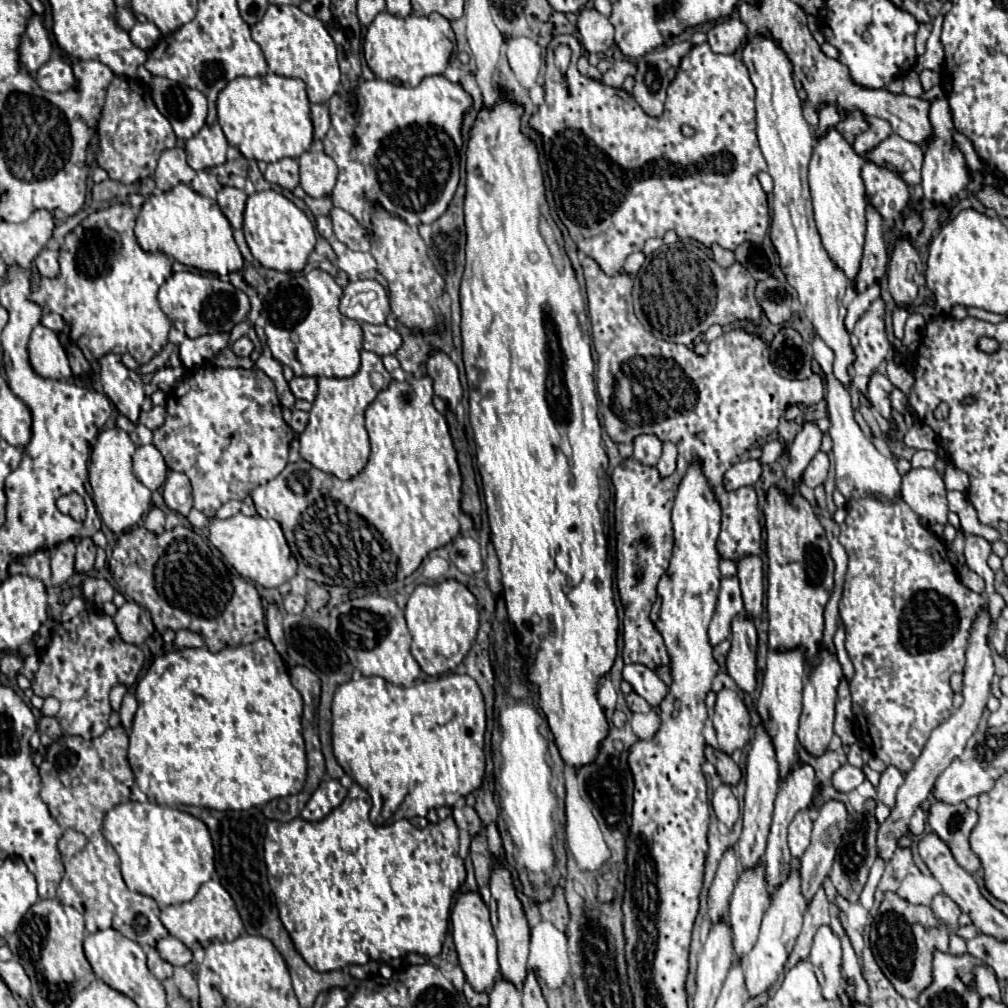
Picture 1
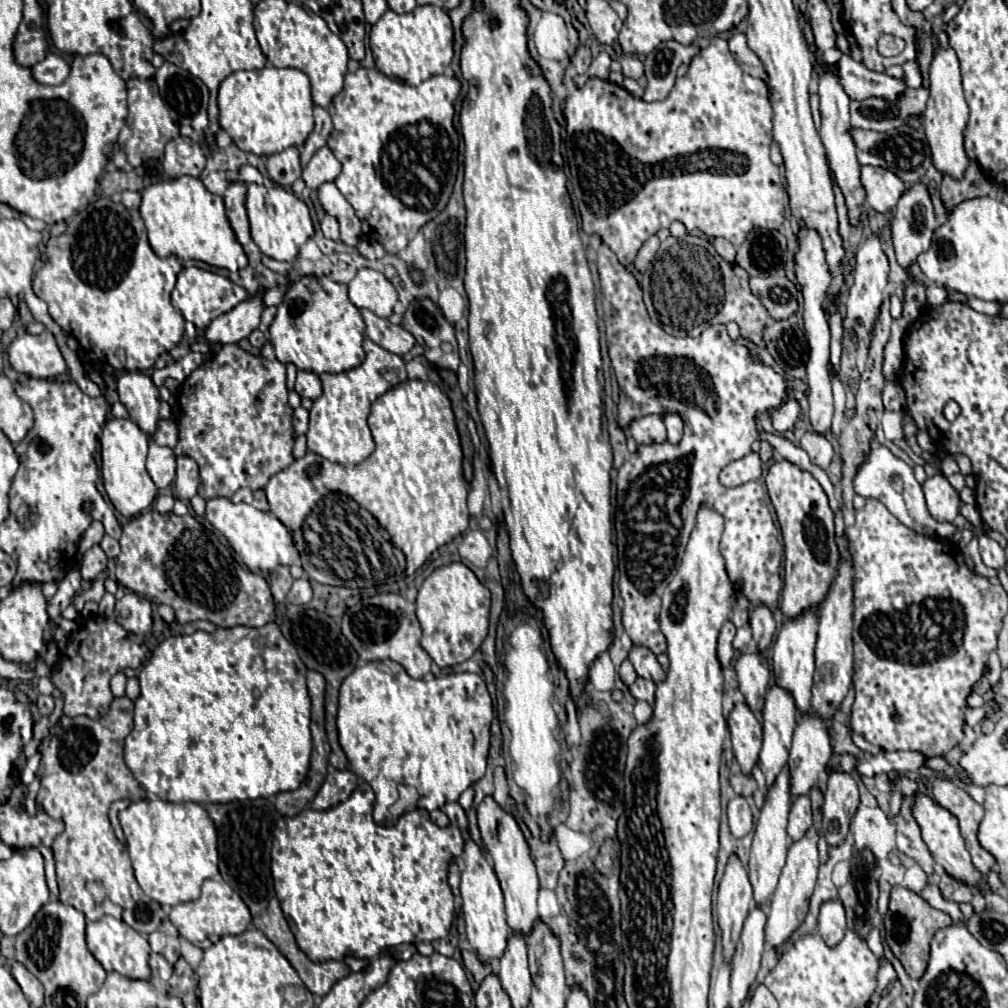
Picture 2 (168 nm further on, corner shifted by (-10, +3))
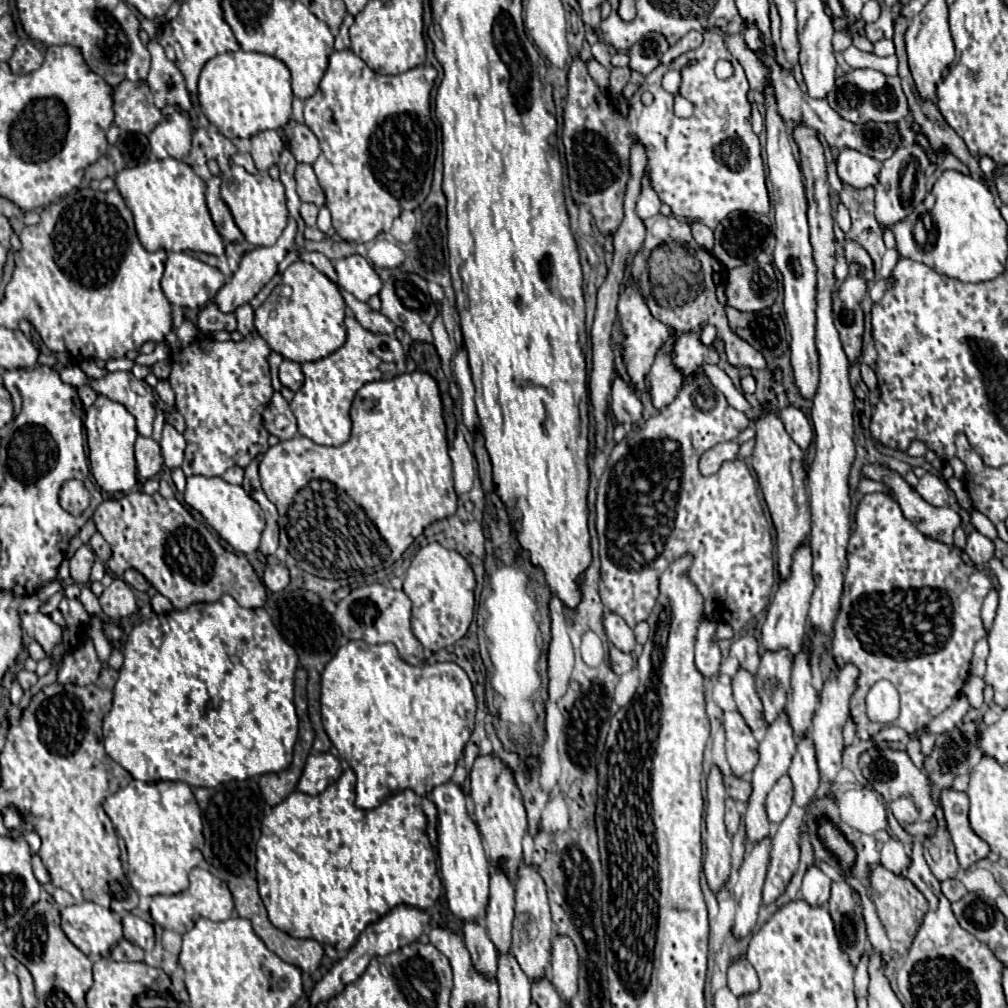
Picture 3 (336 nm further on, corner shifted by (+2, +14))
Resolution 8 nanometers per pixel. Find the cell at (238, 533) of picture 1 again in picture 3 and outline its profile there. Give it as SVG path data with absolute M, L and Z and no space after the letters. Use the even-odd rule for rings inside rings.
M192 476L186 482L184 500L188 506L192 506L194 510L198 510L204 516L204 520L220 534L220 538L226 540L234 548L234 552L252 554L258 550L262 532L266 528L266 520L264 520L264 512L258 506L258 502L254 502L244 492L242 486L232 486L232 484L224 482L222 478Z

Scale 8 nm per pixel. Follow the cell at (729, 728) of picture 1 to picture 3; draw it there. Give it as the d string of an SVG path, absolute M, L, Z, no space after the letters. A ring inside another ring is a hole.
M740 712L724 714L724 730L726 730L726 756L734 776L744 776L752 772L758 762L758 742L752 736L752 730L744 722Z

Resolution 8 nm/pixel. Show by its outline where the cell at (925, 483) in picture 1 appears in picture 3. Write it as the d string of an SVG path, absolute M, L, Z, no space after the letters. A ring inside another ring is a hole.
M924 474L920 480L918 480L918 486L916 486L916 492L932 506L946 506L948 504L948 490L944 486L944 482L934 476L934 474Z

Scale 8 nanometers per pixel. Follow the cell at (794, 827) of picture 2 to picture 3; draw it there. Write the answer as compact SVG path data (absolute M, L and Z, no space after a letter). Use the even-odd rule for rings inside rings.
M788 776L780 778L776 782L776 786L770 790L768 798L766 798L766 812L768 812L768 818L770 822L776 826L784 820L784 816L788 814L790 806L792 806L792 780Z

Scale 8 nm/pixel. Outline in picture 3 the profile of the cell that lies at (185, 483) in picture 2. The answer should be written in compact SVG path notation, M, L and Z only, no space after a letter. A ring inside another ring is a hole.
M164 424L164 432L162 432L160 446L162 446L164 464L166 464L170 470L180 468L180 466L182 466L182 460L184 460L184 448L186 448L184 436L182 436L180 432L176 432L172 426Z

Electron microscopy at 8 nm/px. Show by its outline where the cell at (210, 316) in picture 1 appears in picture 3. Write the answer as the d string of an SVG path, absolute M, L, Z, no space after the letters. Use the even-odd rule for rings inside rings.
M184 252L170 254L166 260L162 290L174 306L202 310L214 300L224 284L226 278L218 268L212 268Z

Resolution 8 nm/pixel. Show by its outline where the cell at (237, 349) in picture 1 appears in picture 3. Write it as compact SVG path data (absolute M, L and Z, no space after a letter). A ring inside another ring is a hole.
M250 304L240 306L236 312L236 320L238 320L238 332L240 334L250 334L254 330L254 309L250 308Z

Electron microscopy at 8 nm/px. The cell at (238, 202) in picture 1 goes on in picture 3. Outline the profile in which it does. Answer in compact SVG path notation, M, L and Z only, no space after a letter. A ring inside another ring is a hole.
M212 176L206 184L208 184L206 202L208 202L208 210L212 214L212 220L216 224L216 230L228 242L244 242L244 236L238 230L238 226L230 214L230 208L226 206L226 202L220 196L220 178Z

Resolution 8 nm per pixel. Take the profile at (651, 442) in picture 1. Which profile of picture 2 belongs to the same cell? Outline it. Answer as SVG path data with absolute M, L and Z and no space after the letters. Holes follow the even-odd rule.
M646 415L646 417L632 419L630 433L636 439L636 443L642 443L642 445L666 441L666 427L660 415Z

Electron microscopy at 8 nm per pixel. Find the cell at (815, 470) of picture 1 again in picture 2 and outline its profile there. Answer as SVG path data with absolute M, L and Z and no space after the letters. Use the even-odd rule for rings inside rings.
M804 433L800 439L800 447L810 455L812 463L820 465L822 469L828 469L832 457L834 457L834 449L830 445L830 441L820 435L820 433Z

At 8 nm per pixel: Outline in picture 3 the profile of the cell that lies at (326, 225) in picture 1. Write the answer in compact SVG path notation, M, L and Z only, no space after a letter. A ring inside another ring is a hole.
M302 204L302 208L300 208L300 216L304 218L304 222L306 222L306 226L316 226L316 218L318 218L318 212L320 212L320 208L318 206L312 206L312 204Z

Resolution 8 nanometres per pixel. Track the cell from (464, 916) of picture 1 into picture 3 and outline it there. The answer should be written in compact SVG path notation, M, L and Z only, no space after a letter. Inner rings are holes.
M446 782L444 786L432 790L432 800L438 808L438 858L450 912L462 922L480 922L486 916L488 906L490 862L484 854L480 832L474 820L466 814L466 796L460 786Z

